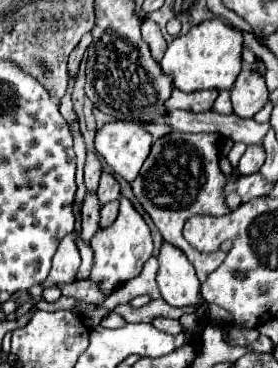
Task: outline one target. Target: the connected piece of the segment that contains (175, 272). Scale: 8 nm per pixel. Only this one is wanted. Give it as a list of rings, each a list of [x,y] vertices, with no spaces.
[[[163,242],[157,260],[159,260],[157,286],[161,290],[163,300],[171,306],[197,304],[201,284],[185,254],[181,254],[177,246]]]

